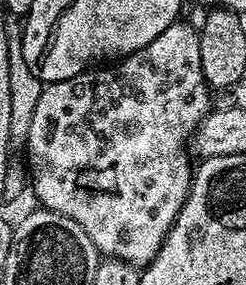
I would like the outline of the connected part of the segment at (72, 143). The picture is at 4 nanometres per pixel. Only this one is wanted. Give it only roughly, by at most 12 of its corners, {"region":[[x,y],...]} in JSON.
{"region":[[176,21],[46,84],[38,206],[100,256],[151,266],[212,110]]}

